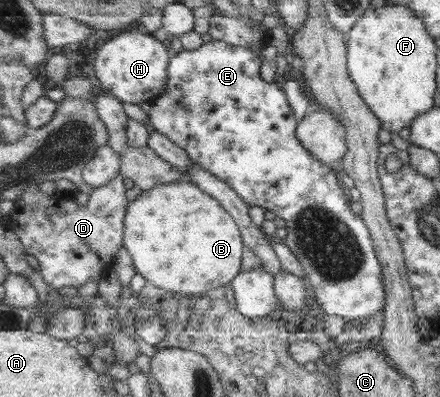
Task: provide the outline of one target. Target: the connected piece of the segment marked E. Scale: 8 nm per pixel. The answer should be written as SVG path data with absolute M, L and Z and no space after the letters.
M214 40L197 50L173 54L168 66L169 82L148 112L155 130L182 147L194 163L231 186L250 206L256 205L285 220L287 236L283 240L297 255L308 281L327 315L339 315L347 321L373 317L385 311L387 292L383 266L375 251L373 237L363 217L351 209L351 199L339 183L333 167L324 165L303 146L297 135L301 119L291 108L284 88L267 83L261 77L262 57L245 47Z

